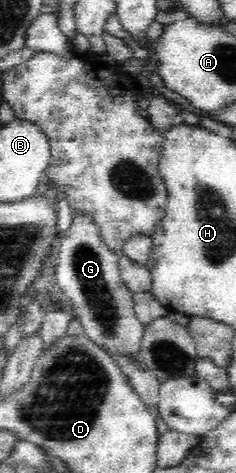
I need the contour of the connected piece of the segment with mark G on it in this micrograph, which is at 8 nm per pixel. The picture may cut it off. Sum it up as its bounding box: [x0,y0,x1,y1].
[55,209,146,357]

